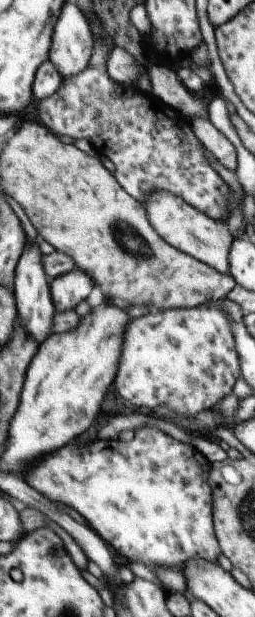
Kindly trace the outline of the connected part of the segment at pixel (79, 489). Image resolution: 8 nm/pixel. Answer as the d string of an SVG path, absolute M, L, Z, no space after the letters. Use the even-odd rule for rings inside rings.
M139 427L139 429L135 429L134 433L135 437L128 442L122 442L121 440L93 441L93 443L85 445L85 447L77 447L73 443L64 445L63 449L55 449L45 459L33 461L33 467L22 478L29 487L33 487L37 493L41 493L51 503L67 505L75 509L87 521L88 526L97 532L106 543L109 543L117 551L117 554L119 553L119 558L125 559L129 563L145 563L146 566L151 565L151 568L165 567L167 569L167 567L171 567L173 570L183 569L183 565L187 561L195 560L197 557L201 557L205 561L218 563L220 547L213 523L213 495L211 495L208 482L211 462L191 444L181 443L178 439L173 439L168 433L163 433L163 431L155 429L155 427Z

